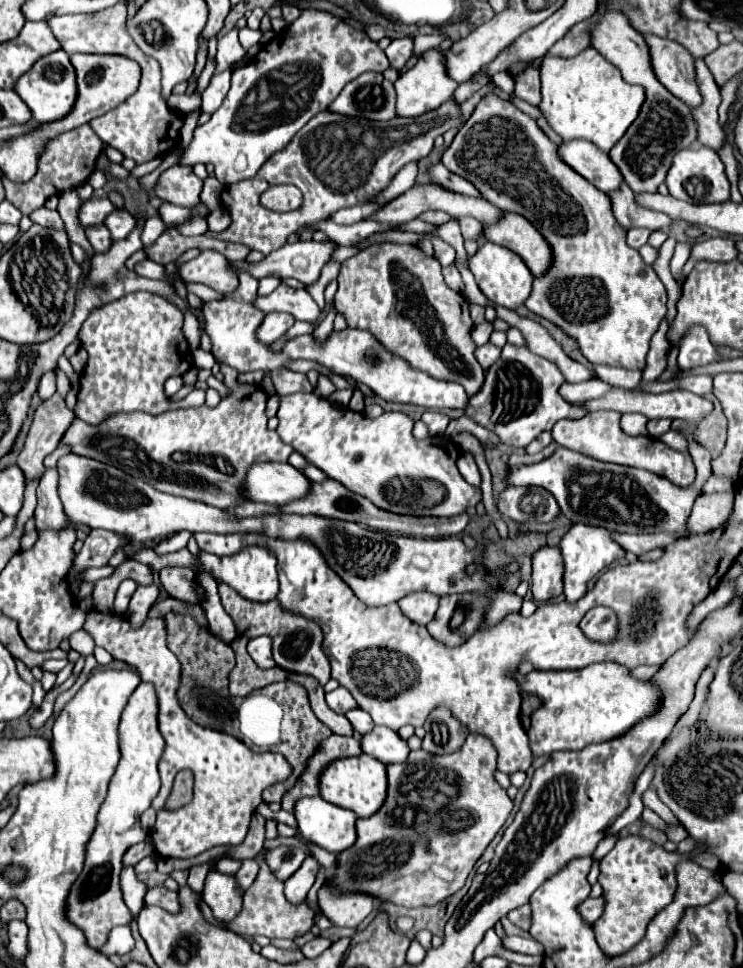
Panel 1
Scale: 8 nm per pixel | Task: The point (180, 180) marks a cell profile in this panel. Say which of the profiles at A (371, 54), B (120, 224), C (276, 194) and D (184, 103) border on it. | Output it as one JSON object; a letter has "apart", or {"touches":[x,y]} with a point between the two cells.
{"A":{"touches":[184,165]},"B":"apart","C":"apart","D":"apart"}

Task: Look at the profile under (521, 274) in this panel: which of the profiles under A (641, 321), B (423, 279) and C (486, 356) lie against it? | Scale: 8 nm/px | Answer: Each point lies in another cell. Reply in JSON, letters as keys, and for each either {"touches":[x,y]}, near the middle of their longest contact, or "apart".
{"A":{"touches":[530,292]},"B":"apart","C":"apart"}

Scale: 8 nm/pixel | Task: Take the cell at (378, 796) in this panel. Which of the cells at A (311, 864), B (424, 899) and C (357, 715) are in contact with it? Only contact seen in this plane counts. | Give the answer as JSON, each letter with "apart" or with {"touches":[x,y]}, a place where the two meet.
{"A":"apart","B":{"touches":[385,796]},"C":"apart"}

